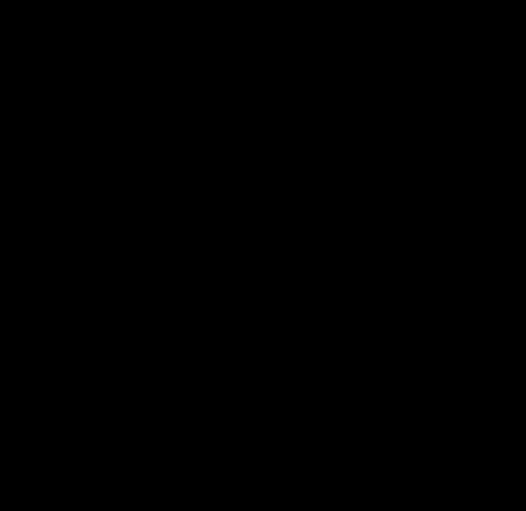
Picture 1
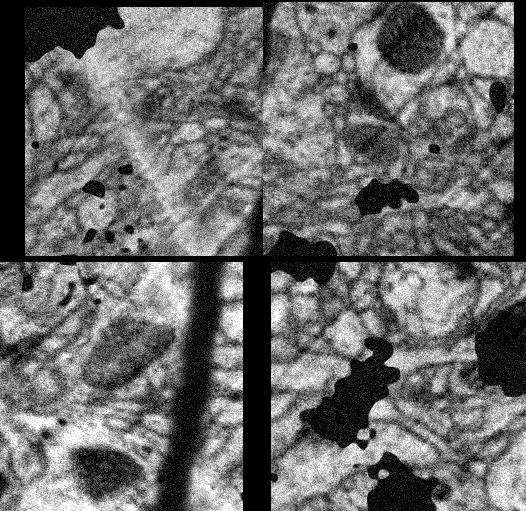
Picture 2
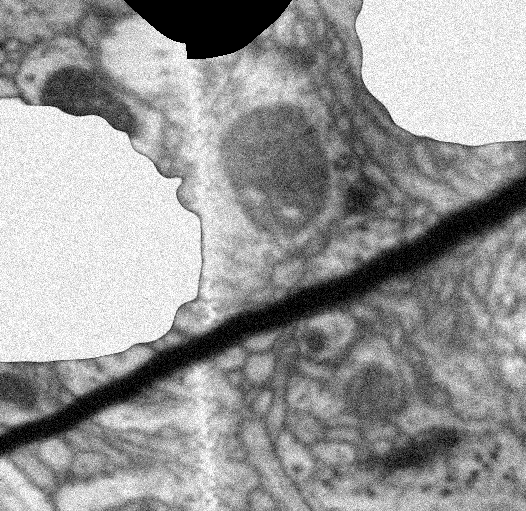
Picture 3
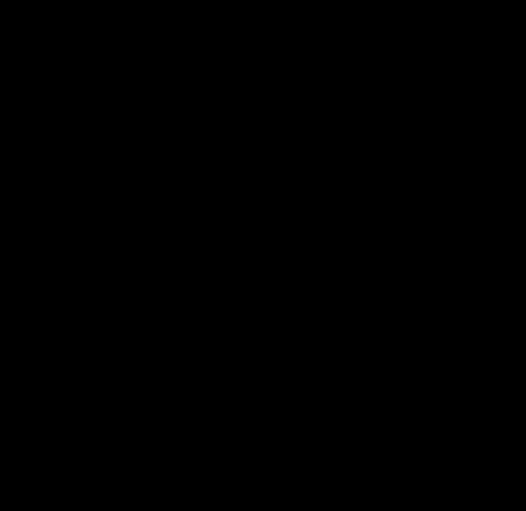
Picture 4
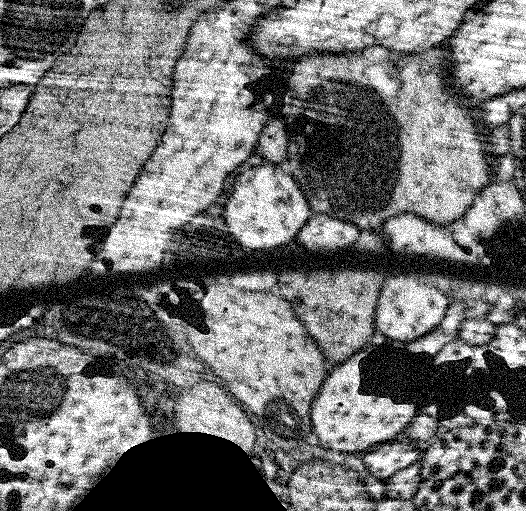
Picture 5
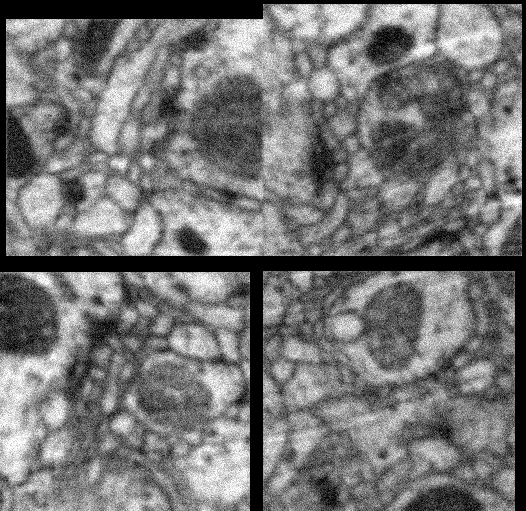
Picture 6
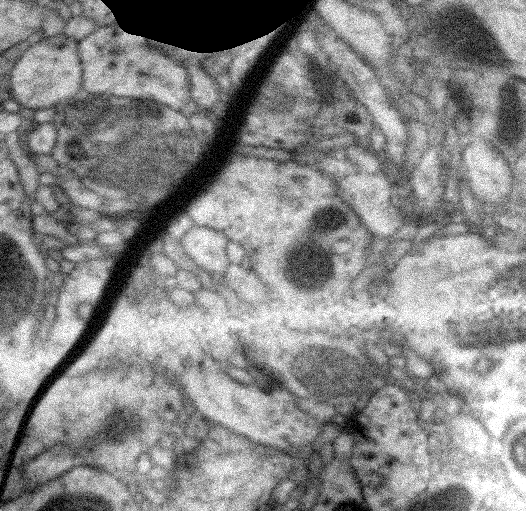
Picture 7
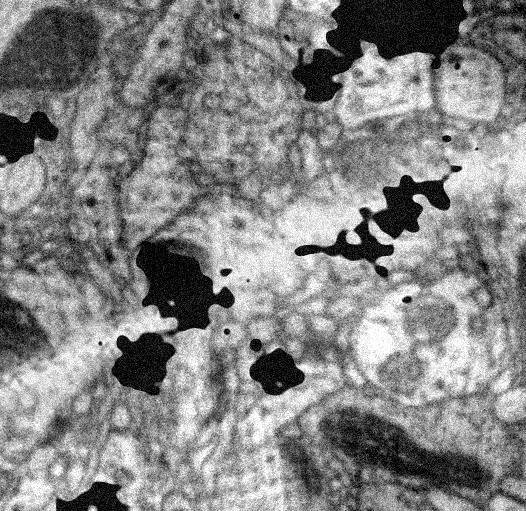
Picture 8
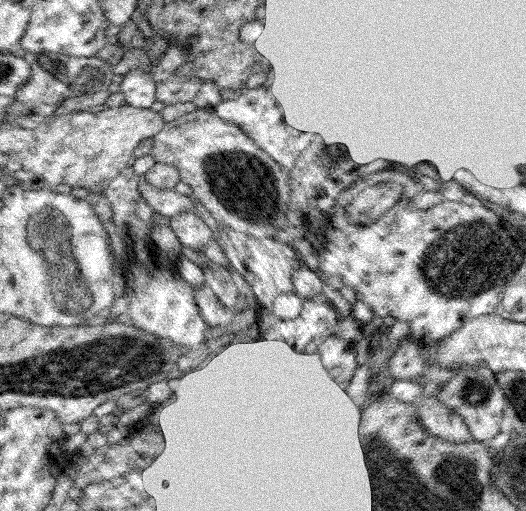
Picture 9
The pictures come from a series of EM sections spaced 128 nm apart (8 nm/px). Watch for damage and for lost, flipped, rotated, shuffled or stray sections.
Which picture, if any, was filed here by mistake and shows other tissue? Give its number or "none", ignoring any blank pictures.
5

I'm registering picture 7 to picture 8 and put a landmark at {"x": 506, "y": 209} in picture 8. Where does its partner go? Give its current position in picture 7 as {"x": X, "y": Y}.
{"x": 22, "y": 202}

